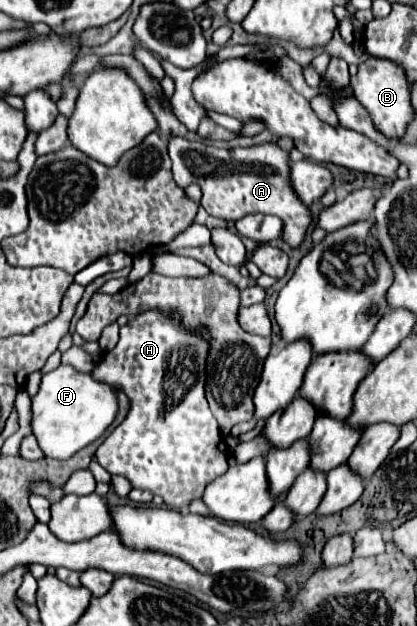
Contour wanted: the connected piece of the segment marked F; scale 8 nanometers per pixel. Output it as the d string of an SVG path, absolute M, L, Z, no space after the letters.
M58 366L44 374L38 394L32 396L30 426L44 456L66 460L102 436L112 424L116 412L118 402L112 386L94 380L90 374L82 374L72 366Z

